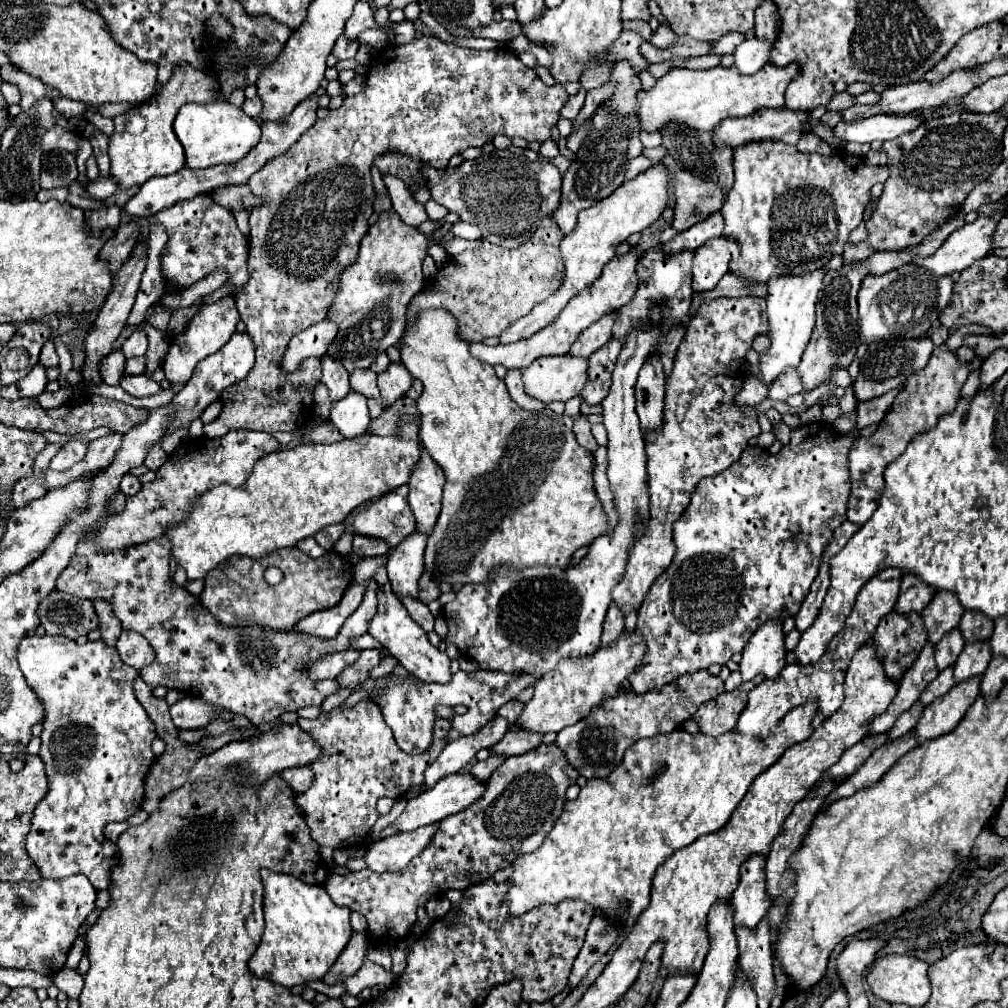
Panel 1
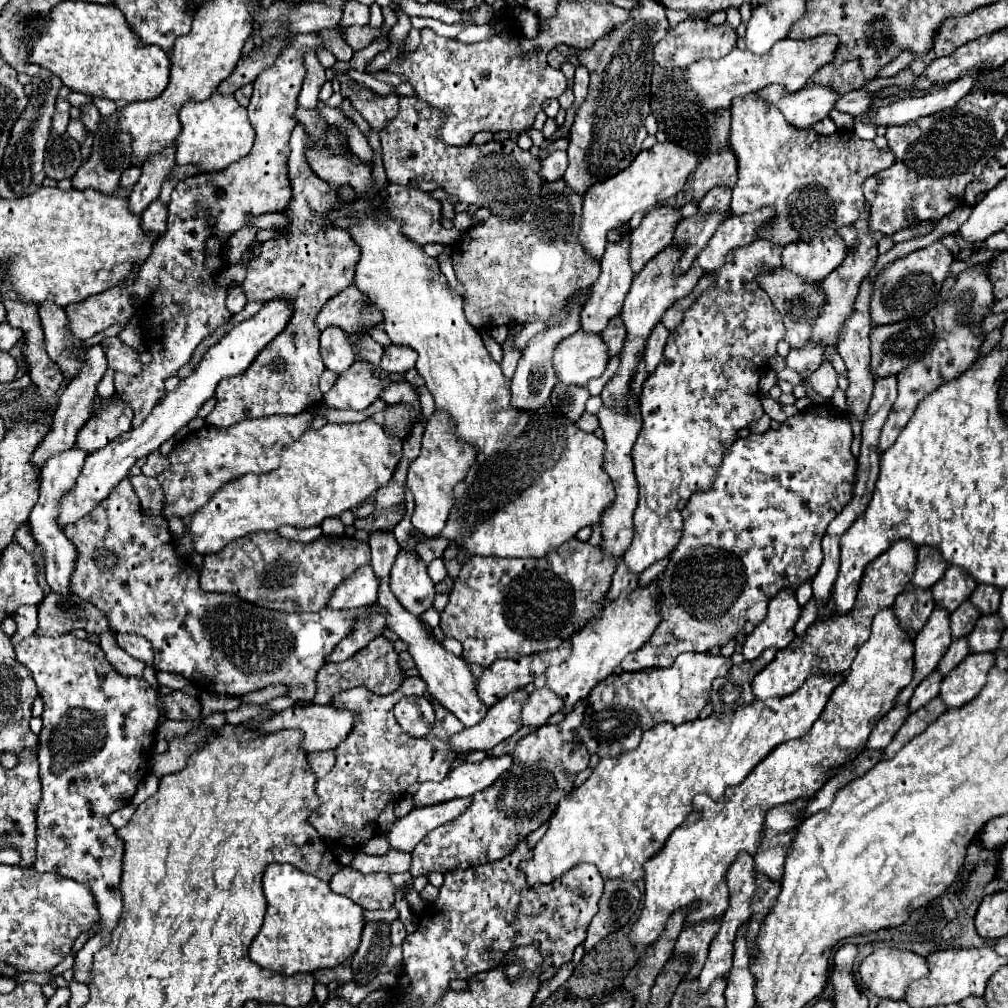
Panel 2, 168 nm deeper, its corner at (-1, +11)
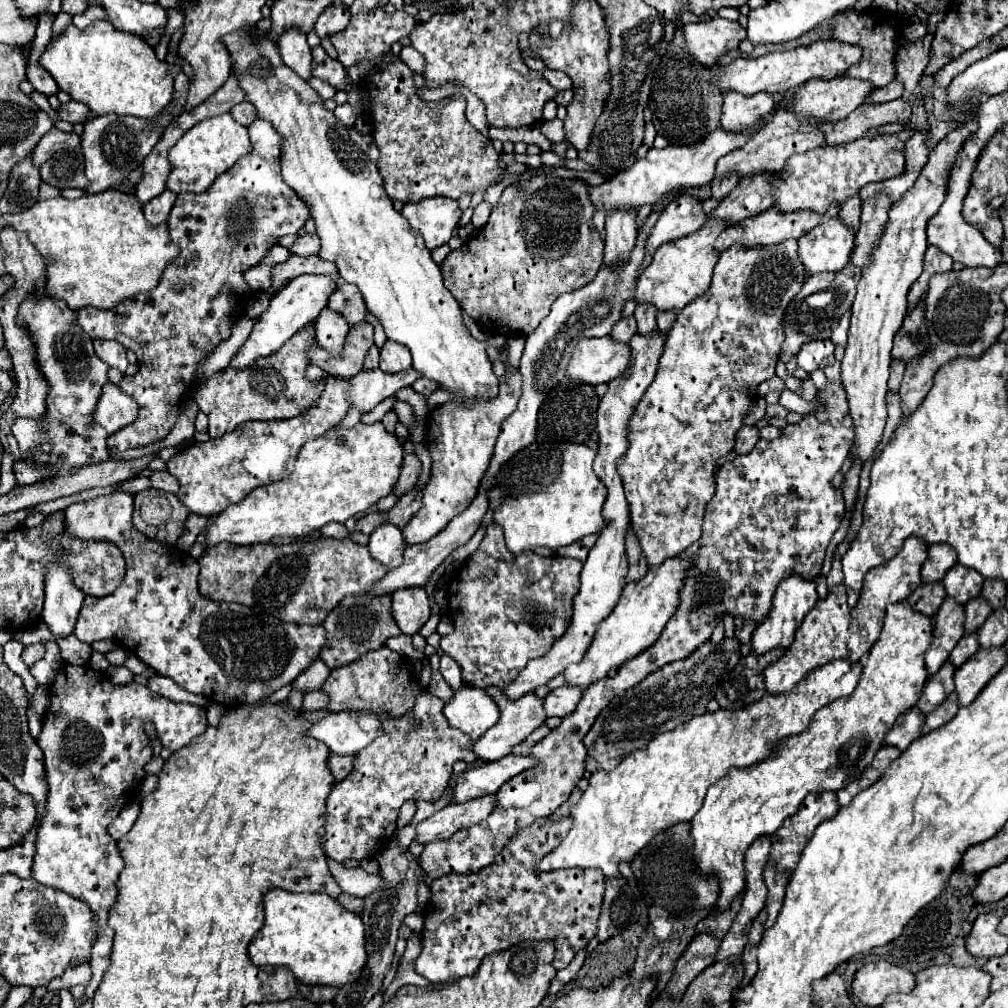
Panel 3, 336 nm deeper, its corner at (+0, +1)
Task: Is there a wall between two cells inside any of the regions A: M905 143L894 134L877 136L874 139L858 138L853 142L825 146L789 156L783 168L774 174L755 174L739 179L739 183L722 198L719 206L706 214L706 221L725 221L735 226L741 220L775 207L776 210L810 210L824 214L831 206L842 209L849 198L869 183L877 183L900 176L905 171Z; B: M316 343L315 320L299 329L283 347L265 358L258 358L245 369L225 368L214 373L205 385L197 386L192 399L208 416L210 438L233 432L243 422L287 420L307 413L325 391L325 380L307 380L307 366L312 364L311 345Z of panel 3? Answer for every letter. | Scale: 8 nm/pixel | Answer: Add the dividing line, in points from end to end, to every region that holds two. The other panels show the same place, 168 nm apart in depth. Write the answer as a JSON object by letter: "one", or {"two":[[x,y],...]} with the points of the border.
{"A":{"two":[[769,174],[767,184],[772,198],[772,206]]},"B":"one"}

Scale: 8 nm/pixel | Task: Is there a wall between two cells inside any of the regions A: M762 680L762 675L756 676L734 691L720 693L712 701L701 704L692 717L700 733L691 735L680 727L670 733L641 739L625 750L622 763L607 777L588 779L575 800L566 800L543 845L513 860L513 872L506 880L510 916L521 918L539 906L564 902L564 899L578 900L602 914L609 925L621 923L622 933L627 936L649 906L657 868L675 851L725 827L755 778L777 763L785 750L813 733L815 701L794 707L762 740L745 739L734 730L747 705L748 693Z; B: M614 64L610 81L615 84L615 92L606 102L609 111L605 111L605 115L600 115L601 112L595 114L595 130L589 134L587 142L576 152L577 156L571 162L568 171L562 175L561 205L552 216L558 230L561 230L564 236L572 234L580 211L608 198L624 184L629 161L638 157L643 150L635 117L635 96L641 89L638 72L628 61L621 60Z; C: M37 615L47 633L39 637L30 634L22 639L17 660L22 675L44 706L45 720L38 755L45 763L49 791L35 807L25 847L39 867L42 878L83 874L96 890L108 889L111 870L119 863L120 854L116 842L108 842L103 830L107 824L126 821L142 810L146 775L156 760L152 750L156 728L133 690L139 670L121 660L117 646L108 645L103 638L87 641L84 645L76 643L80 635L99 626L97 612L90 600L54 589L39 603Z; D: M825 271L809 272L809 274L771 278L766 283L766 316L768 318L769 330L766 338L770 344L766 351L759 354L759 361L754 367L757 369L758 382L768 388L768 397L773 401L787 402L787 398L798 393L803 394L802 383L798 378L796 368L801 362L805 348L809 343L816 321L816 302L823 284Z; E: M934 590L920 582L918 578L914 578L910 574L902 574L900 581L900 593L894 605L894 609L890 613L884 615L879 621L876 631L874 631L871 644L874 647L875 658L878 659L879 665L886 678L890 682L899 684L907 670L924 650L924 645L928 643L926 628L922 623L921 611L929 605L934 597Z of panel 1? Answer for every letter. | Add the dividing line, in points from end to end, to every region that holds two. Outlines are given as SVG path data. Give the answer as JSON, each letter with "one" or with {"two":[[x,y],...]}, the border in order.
{"A":{"two":[[733,730],[731,729],[716,736],[699,733]]},"B":"one","C":{"two":[[46,635],[62,634],[74,640]]},"D":{"two":[[795,369],[789,369],[768,388]]},"E":{"two":[[892,610],[899,613],[918,612],[920,614]]}}

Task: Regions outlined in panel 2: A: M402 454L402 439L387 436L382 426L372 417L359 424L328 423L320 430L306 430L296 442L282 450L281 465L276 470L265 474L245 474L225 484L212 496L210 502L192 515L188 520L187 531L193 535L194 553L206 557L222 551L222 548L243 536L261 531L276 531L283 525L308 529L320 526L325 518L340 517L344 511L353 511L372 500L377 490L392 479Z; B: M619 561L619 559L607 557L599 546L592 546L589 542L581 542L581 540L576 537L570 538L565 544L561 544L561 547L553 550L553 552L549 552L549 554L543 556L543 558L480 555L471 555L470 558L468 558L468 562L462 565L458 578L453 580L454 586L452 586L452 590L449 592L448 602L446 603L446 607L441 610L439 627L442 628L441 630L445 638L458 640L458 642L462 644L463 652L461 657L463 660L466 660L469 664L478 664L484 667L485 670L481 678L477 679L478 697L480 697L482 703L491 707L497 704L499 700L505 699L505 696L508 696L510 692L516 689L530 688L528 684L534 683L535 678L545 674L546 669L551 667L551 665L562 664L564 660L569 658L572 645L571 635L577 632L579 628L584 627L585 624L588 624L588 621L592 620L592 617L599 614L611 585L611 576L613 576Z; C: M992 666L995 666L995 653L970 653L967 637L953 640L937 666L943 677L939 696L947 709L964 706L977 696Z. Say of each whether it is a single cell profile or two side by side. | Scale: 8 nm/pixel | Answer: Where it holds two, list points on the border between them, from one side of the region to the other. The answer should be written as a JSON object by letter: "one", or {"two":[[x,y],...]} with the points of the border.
{"A":"one","B":{"two":[[570,637],[556,647],[544,651],[520,655],[517,658],[501,658],[485,669]]},"C":{"two":[[971,653],[957,665],[943,677]]}}

